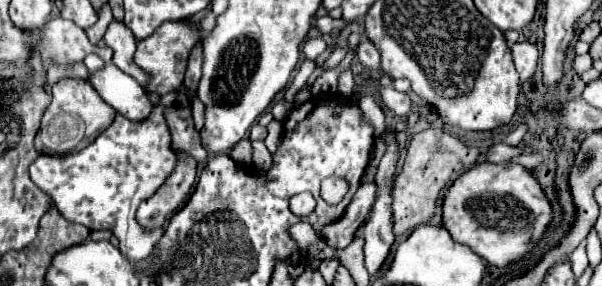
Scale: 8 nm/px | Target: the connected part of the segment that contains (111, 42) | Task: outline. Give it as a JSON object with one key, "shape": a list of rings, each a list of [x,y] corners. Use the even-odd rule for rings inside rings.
{"shape":[[[113,18],[111,24],[107,26],[107,32],[103,38],[105,38],[107,46],[113,48],[113,60],[111,62],[119,70],[123,70],[125,74],[133,76],[139,84],[145,84],[149,80],[149,76],[133,64],[133,54],[135,54],[135,46],[137,46],[133,32],[121,20]]]}

